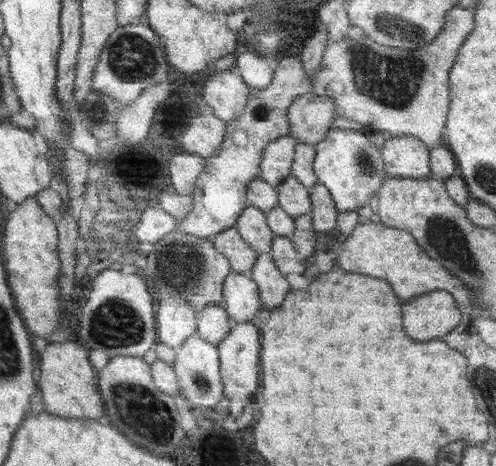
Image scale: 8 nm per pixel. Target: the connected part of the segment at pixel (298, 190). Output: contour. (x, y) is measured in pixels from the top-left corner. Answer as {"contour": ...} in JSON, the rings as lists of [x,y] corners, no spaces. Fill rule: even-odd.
{"contour":[[[291,174],[277,190],[277,205],[292,218],[302,217],[311,213],[311,198],[307,189],[295,176]]]}

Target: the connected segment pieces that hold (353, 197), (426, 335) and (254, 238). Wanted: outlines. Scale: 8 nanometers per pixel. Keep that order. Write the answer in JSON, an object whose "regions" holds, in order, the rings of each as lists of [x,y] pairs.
{"regions":[[[[333,126],[328,131],[327,137],[314,147],[315,159],[313,169],[317,182],[323,184],[329,190],[335,204],[335,210],[338,213],[358,212],[361,206],[372,206],[377,192],[381,189],[382,183],[389,177],[385,169],[381,150],[368,140],[366,134],[366,130],[340,130],[336,126]]],[[[445,290],[420,294],[402,306],[404,332],[414,340],[432,340],[460,324],[462,312]]],[[[248,205],[234,228],[257,253],[271,252],[274,234],[268,226],[266,213],[259,208]]]]}

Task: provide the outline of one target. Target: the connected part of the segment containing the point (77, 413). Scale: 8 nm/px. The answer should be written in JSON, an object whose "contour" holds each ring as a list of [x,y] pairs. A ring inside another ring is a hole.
{"contour":[[[50,342],[47,345],[45,353],[40,356],[42,364],[41,385],[43,386],[44,402],[46,410],[64,418],[100,418],[104,416],[107,403],[103,394],[98,390],[99,374],[96,374],[96,368],[90,360],[91,349],[88,346],[82,346],[82,342],[66,342],[66,344]]]}

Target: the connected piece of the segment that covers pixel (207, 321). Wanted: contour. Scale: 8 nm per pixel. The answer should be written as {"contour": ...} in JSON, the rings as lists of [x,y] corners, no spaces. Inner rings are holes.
{"contour":[[[210,304],[198,313],[198,318],[198,335],[206,339],[206,342],[218,346],[229,336],[232,321],[222,304]]]}

